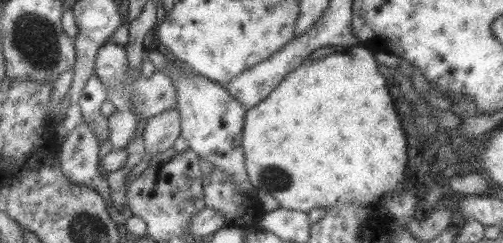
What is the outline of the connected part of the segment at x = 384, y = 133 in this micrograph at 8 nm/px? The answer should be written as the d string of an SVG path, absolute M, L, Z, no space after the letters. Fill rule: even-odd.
M363 45L349 46L345 50L326 53L320 59L306 59L298 67L284 76L284 79L254 107L248 108L244 114L241 125L241 148L244 156L245 174L248 183L257 191L268 192L284 209L307 212L312 207L327 208L340 203L369 204L376 201L382 194L391 192L404 181L404 168L406 165L406 135L400 127L398 115L394 111L390 93L386 89L384 77L380 75L376 63L374 50Z

